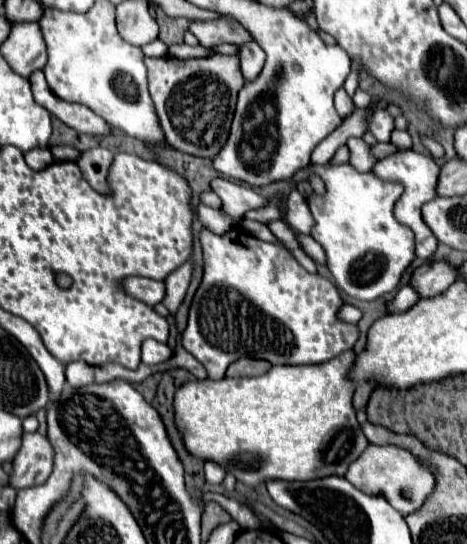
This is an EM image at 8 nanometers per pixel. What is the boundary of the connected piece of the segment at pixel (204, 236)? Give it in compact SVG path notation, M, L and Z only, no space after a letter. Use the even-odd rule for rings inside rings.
M232 228L226 236L202 230L200 242L204 248L204 280L190 306L182 346L204 364L210 380L224 378L226 368L244 356L244 348L246 356L262 358L272 364L320 364L356 344L358 324L348 324L338 318L344 302L336 284L320 274L306 272L282 246L260 242L238 228Z

